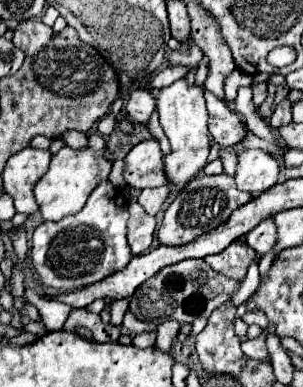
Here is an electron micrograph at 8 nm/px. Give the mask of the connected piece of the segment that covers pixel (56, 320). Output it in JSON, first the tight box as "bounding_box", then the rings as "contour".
{"bounding_box":[26,289,70,331],"contour":[[[26,289],[26,299],[28,299],[28,303],[32,303],[40,311],[42,323],[46,325],[48,331],[60,331],[62,329],[64,321],[70,315],[70,307],[68,305],[64,305],[60,301],[44,299],[36,291],[32,291],[32,289]]]}

